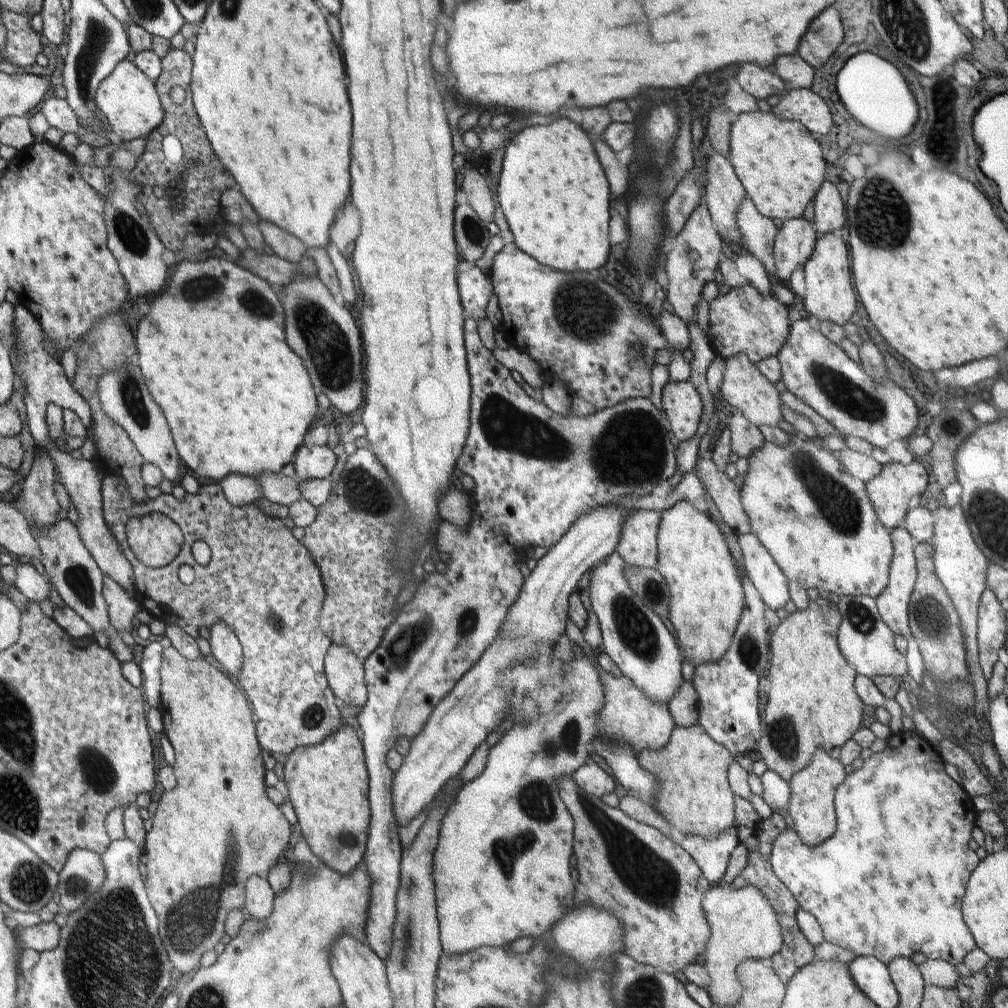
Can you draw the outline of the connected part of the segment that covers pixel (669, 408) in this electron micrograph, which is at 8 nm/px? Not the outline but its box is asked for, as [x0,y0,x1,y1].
[661,382,703,442]

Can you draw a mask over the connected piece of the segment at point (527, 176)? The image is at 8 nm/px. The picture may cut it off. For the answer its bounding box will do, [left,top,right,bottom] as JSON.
[495,118,613,274]

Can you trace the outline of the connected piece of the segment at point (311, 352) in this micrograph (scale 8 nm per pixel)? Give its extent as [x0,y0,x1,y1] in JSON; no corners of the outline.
[281,276,363,416]

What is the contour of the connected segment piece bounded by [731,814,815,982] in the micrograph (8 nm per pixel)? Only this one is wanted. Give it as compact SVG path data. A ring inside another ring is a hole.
M771 814L767 820L757 822L757 826L755 826L755 830L753 830L753 834L755 834L755 838L757 838L757 850L749 852L745 870L741 870L739 876L731 882L731 888L733 888L733 890L741 890L741 888L747 888L747 886L753 886L753 888L757 888L757 890L769 900L769 904L771 904L771 908L773 908L773 912L775 912L775 916L777 916L777 922L779 922L779 926L781 926L783 946L781 946L781 950L779 950L777 954L773 954L773 956L769 958L767 964L769 964L769 968L771 968L781 980L787 982L787 980L791 980L791 976L793 976L797 970L809 966L809 964L815 960L815 954L813 954L813 946L811 946L811 944L805 940L805 936L799 932L799 926L797 926L797 920L795 920L795 912L799 910L797 900L795 900L795 898L791 896L791 892L777 880L777 876L773 874L771 864L769 864L773 840L775 840L781 832L785 832L785 830L787 830L787 828L785 828L785 822L783 822L783 818L781 818L779 814Z

